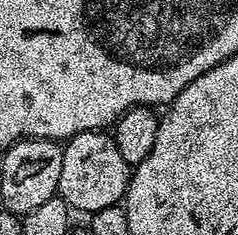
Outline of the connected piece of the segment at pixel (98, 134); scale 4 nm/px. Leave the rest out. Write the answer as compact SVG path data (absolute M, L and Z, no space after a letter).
M83 131L68 138L63 145L63 172L59 174L58 194L70 207L92 215L112 205L120 206L129 186L131 166L123 159L115 139L105 131Z

